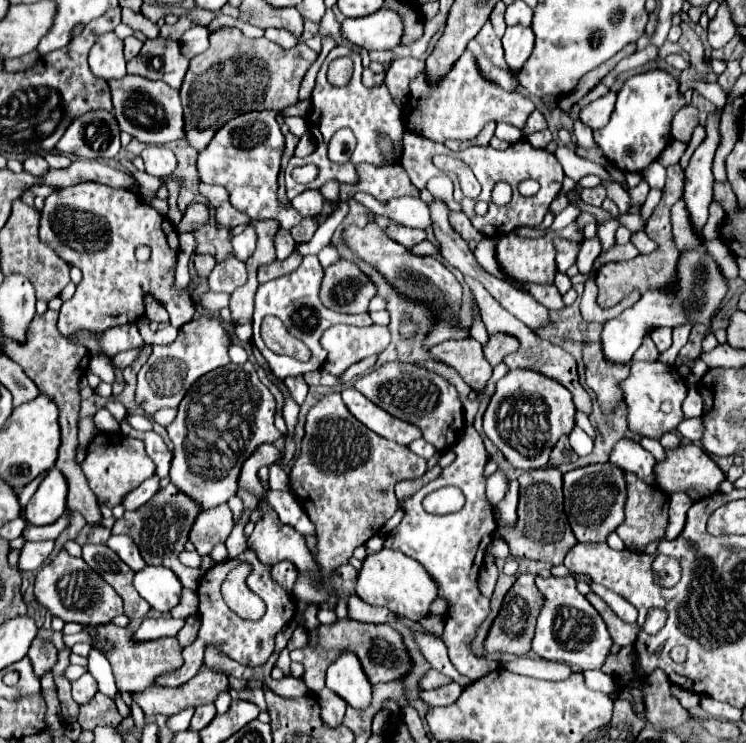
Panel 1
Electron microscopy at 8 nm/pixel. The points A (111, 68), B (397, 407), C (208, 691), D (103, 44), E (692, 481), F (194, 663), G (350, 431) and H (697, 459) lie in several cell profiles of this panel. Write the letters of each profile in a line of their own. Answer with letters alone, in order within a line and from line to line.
A D
B
C
E H
F
G

